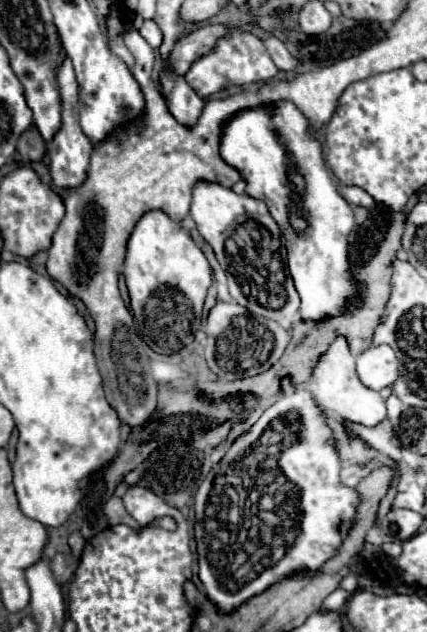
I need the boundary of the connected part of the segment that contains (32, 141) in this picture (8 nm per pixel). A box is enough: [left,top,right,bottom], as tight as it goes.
[18,125,46,163]

